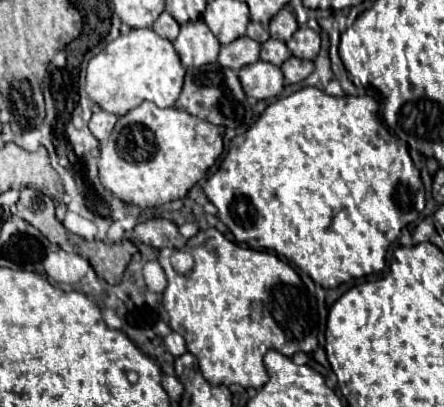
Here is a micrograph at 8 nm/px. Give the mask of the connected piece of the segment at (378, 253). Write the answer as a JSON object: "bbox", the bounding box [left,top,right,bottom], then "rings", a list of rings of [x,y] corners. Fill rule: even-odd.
{"bbox":[203,86,423,288],"rings":[[[313,86],[303,88],[287,98],[281,98],[267,106],[267,110],[259,116],[259,120],[245,132],[243,146],[237,148],[237,152],[229,152],[225,160],[221,162],[219,170],[203,184],[203,192],[209,198],[211,204],[219,210],[219,220],[233,232],[235,240],[241,244],[247,244],[249,248],[263,248],[273,250],[279,256],[285,256],[289,262],[293,262],[301,272],[309,274],[313,282],[321,284],[323,288],[337,288],[343,282],[363,278],[375,272],[381,272],[385,268],[385,254],[391,242],[395,242],[401,234],[401,230],[415,222],[419,216],[417,210],[417,196],[423,192],[423,182],[420,172],[417,170],[409,151],[405,146],[399,144],[395,136],[387,132],[387,128],[379,120],[379,104],[371,96],[343,96],[335,98],[329,96]]]}

